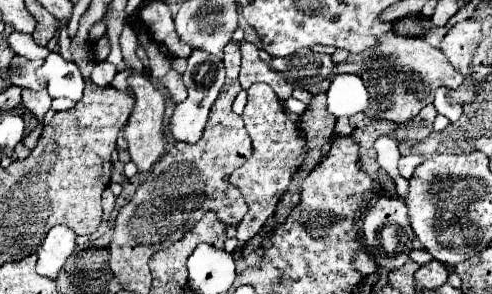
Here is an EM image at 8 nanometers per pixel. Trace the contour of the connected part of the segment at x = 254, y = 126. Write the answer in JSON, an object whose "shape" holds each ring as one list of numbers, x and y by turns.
{"shape":[[255,83,249,89,249,103,241,117,245,121,247,133,253,143,253,155,249,157,249,161,243,167,239,167,237,171,231,173,229,181,237,189,241,189,241,193,245,195,247,205,249,205,249,213,237,227,237,239,241,243,247,243,251,237,255,237,261,231,267,217,273,215,277,201,285,193,293,173,303,163,305,137,303,137,299,125,291,119,291,115,281,105,281,101,277,101,275,91,265,83]]}

